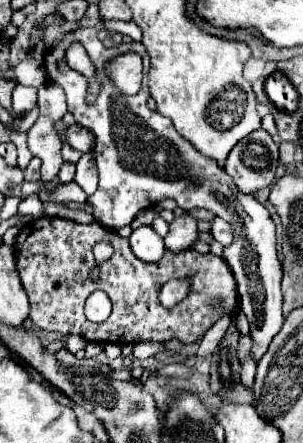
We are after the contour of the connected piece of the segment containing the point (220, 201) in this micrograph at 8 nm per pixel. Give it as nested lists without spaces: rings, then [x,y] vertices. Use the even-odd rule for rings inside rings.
[[[80,28],[76,32],[68,32],[58,46],[44,54],[44,66],[48,78],[64,88],[68,98],[68,112],[74,114],[80,126],[92,130],[96,136],[94,162],[98,168],[100,182],[98,190],[88,196],[88,204],[92,206],[92,216],[100,224],[118,230],[124,224],[130,224],[138,212],[152,208],[158,200],[172,198],[182,210],[208,208],[234,226],[234,244],[224,250],[224,260],[238,282],[238,300],[250,322],[250,356],[254,362],[258,362],[284,324],[280,292],[282,266],[276,254],[274,222],[268,210],[254,196],[240,194],[238,188],[232,184],[230,176],[226,176],[224,168],[214,164],[214,160],[206,160],[206,156],[198,156],[198,150],[186,144],[182,136],[178,136],[174,124],[166,116],[146,106],[146,100],[150,98],[150,56],[146,54],[140,42],[104,46],[98,38],[96,28]],[[72,42],[78,42],[86,48],[92,62],[96,64],[98,78],[102,80],[102,92],[94,104],[86,104],[86,78],[66,64],[66,50]],[[126,52],[136,52],[142,56],[142,86],[140,92],[134,96],[118,92],[110,84],[110,80],[104,78],[104,66]]]

